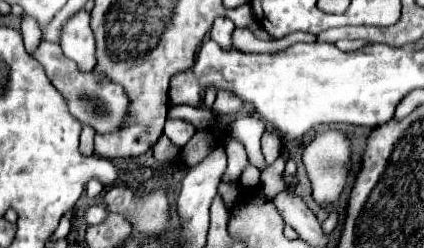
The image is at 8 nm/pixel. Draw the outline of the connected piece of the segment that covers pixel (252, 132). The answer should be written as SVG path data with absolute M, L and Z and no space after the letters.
M247 116L247 118L237 118L229 124L229 136L239 140L247 152L247 158L253 166L257 166L260 171L267 167L267 162L261 154L261 146L259 146L259 140L261 140L261 134L265 130L265 122L257 116Z

